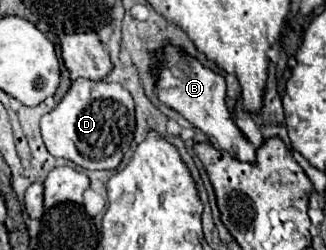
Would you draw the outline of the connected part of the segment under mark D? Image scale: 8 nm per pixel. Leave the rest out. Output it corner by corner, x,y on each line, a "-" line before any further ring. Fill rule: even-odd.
79,78
65,98
41,118
45,148
55,158
71,160
85,170
113,170
129,150
135,132
133,98
121,84

